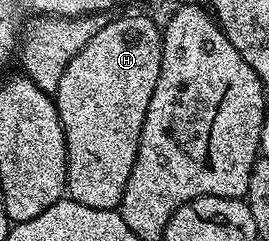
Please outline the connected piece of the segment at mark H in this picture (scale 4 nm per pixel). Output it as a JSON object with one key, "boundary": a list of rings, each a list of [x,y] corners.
{"boundary":[[[117,17],[114,21],[113,18],[106,20],[104,27],[71,59],[59,81],[55,100],[65,128],[65,184],[68,196],[83,203],[83,207],[105,210],[117,209],[121,204],[131,167],[137,158],[143,119],[147,115],[147,107],[159,79],[162,32],[162,26],[156,25],[149,17]]]}

